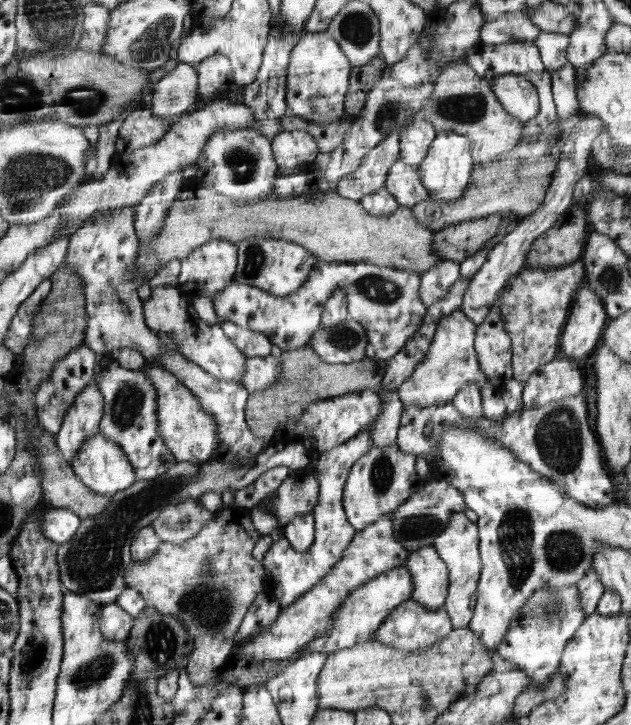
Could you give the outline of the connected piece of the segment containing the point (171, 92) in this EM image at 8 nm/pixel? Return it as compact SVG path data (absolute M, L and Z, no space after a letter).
M178 62L173 69L166 71L166 74L154 85L151 93L152 99L147 100L147 106L158 116L160 120L176 122L182 114L186 113L189 108L200 102L198 92L198 73L196 64Z

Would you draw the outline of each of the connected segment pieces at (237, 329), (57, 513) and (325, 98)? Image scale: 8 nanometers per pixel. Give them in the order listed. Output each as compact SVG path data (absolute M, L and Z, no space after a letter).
M219 320L217 324L221 325L226 336L230 337L230 340L248 358L265 357L272 354L273 344L265 334L238 326L230 321Z
M48 508L41 520L43 533L58 544L68 543L81 526L81 517L73 509Z
M327 31L305 32L294 46L289 58L286 100L292 116L312 124L334 124L346 116L346 90L349 90L350 64L341 45Z

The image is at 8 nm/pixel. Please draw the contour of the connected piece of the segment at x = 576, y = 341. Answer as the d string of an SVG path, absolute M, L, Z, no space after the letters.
M583 284L560 340L559 356L574 361L584 358L596 347L608 322L609 315L596 289Z

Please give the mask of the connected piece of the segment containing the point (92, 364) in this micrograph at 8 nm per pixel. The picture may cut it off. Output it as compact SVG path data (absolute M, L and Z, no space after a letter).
M80 344L78 348L57 360L57 363L53 366L51 376L41 382L32 399L32 404L36 408L36 414L42 428L54 435L61 430L66 412L72 407L77 395L80 395L85 386L94 379L95 367L97 366L98 354L86 344Z

